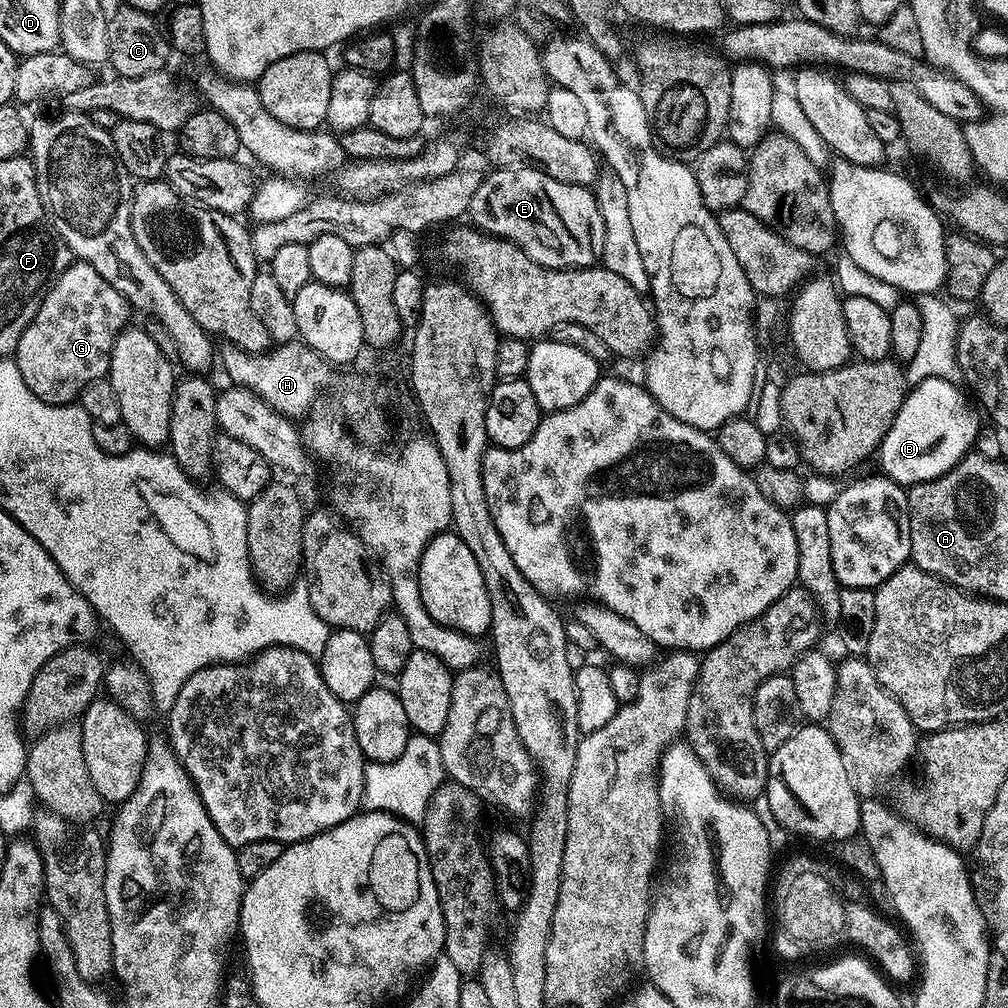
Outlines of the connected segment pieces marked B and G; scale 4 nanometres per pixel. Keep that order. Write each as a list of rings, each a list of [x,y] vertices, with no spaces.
[[[928,377],[904,397],[878,449],[879,471],[895,484],[911,486],[938,478],[973,451],[982,421],[976,417],[973,401],[954,384],[951,379]]]
[[[83,262],[69,264],[48,291],[22,338],[18,338],[14,366],[20,371],[20,383],[50,406],[71,405],[82,386],[107,376],[114,342],[130,324],[128,312],[126,297],[118,294],[94,266]]]

